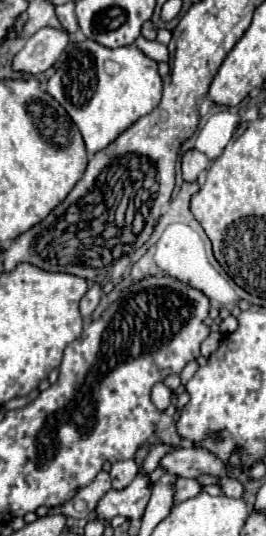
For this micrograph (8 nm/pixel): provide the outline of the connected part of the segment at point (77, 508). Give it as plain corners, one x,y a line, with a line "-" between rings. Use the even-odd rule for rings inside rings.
100,471
94,481
86,487
82,487
76,497
72,501
68,501
62,507
54,507
50,513
64,513
66,517
82,517
82,515
92,515
98,501
102,499
102,495
106,495
110,491
110,475
106,471

